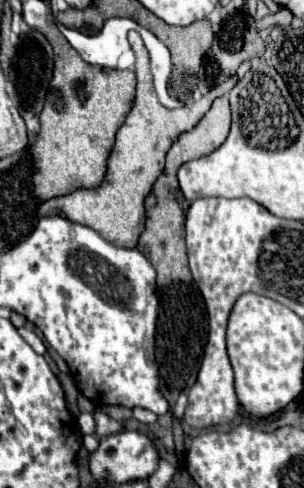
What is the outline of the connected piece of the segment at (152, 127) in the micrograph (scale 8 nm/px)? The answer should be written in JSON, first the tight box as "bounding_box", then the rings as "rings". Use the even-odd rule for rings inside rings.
{"bounding_box":[39,32,251,248],"rings":[[[129,32],[129,44],[137,54],[137,64],[135,64],[137,96],[135,96],[135,106],[131,108],[125,124],[117,132],[115,148],[109,156],[109,164],[107,164],[107,176],[105,176],[107,180],[95,190],[77,190],[77,192],[71,192],[67,196],[53,198],[53,200],[41,204],[41,208],[39,208],[41,216],[61,216],[63,214],[69,222],[89,226],[101,238],[105,238],[107,242],[113,242],[115,246],[121,246],[121,248],[135,248],[137,246],[137,240],[145,228],[145,206],[143,206],[145,198],[151,192],[159,174],[163,172],[165,156],[167,156],[169,148],[173,146],[173,142],[183,132],[189,132],[191,128],[195,128],[199,124],[199,120],[207,114],[211,102],[215,98],[227,94],[251,68],[249,62],[241,64],[237,74],[233,74],[229,80],[225,80],[221,86],[217,86],[209,98],[205,98],[207,100],[205,104],[195,102],[195,104],[199,104],[199,110],[197,110],[197,106],[195,108],[185,106],[181,110],[169,110],[163,104],[159,104],[157,94],[153,90],[149,52],[147,52],[141,36],[137,32]]]}

